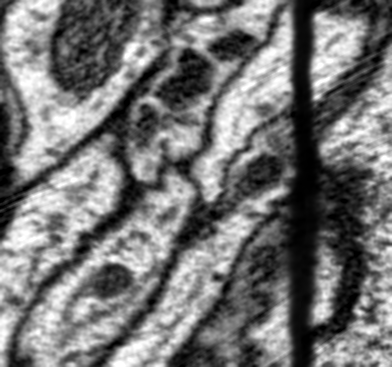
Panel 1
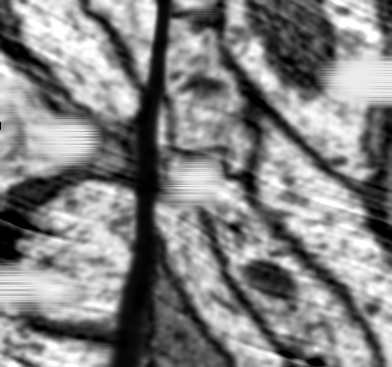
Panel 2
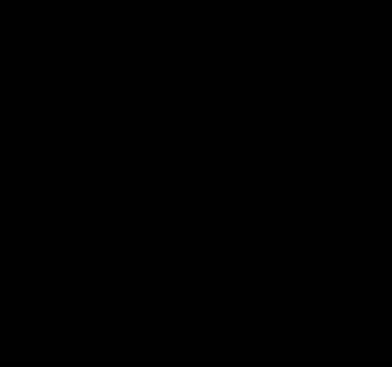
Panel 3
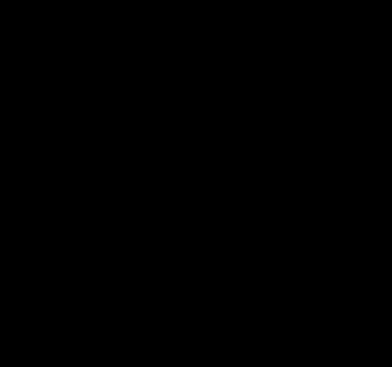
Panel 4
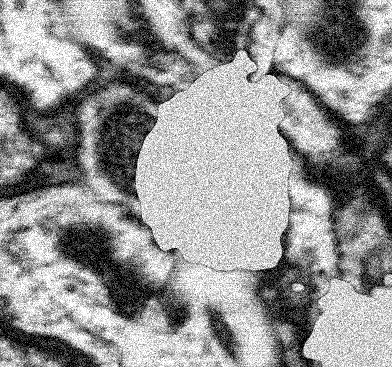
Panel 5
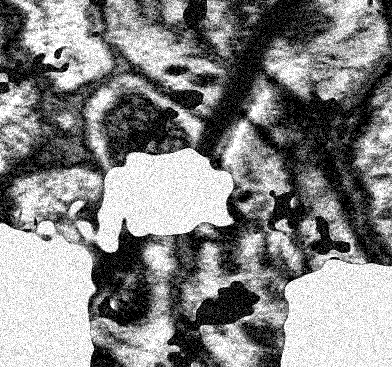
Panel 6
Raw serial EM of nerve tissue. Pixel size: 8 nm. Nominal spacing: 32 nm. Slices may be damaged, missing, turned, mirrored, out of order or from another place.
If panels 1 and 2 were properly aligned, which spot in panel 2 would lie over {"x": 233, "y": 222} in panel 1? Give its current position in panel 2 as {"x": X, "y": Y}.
{"x": 161, "y": 208}

